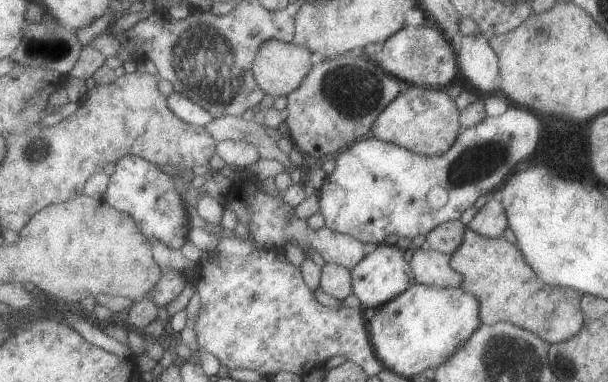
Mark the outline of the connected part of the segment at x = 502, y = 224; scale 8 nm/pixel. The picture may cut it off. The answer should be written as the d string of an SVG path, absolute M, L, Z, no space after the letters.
M500 196L483 206L469 226L490 238L503 237L506 230L511 228L511 220Z

